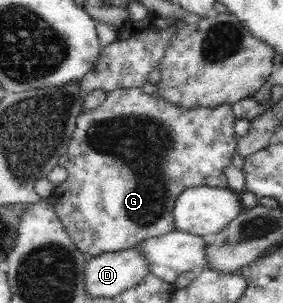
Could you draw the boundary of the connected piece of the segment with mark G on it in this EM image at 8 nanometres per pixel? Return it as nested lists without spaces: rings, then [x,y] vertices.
[[[141,88],[116,89],[107,93],[106,98],[100,103],[98,108],[94,108],[90,112],[82,112],[77,116],[75,129],[70,137],[70,142],[68,142],[66,152],[69,160],[64,168],[68,172],[68,177],[51,194],[52,205],[56,209],[56,215],[64,223],[64,227],[68,231],[68,237],[76,243],[78,250],[90,258],[102,253],[118,252],[127,248],[136,247],[138,244],[142,244],[146,238],[156,238],[174,231],[175,226],[172,209],[174,209],[174,203],[182,191],[188,187],[195,186],[227,186],[228,178],[224,176],[224,169],[231,166],[232,155],[236,151],[239,140],[236,138],[236,132],[234,132],[235,122],[236,116],[233,113],[232,105],[185,109],[160,99],[156,94],[147,94]]]

